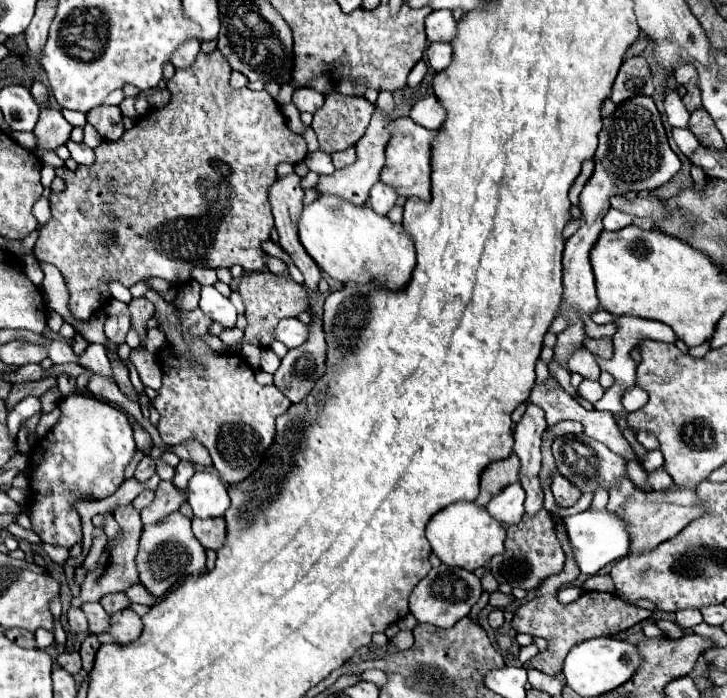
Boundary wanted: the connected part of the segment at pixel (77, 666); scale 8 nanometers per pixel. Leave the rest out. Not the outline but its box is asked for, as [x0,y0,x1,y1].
[57,651,81,675]

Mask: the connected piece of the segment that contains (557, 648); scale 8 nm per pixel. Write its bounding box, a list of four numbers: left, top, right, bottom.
[511,521,651,675]

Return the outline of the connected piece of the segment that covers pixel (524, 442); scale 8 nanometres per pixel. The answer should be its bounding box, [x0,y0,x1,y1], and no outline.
[513,403,547,513]

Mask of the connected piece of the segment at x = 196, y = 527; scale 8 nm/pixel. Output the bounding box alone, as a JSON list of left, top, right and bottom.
[193,517,225,551]

